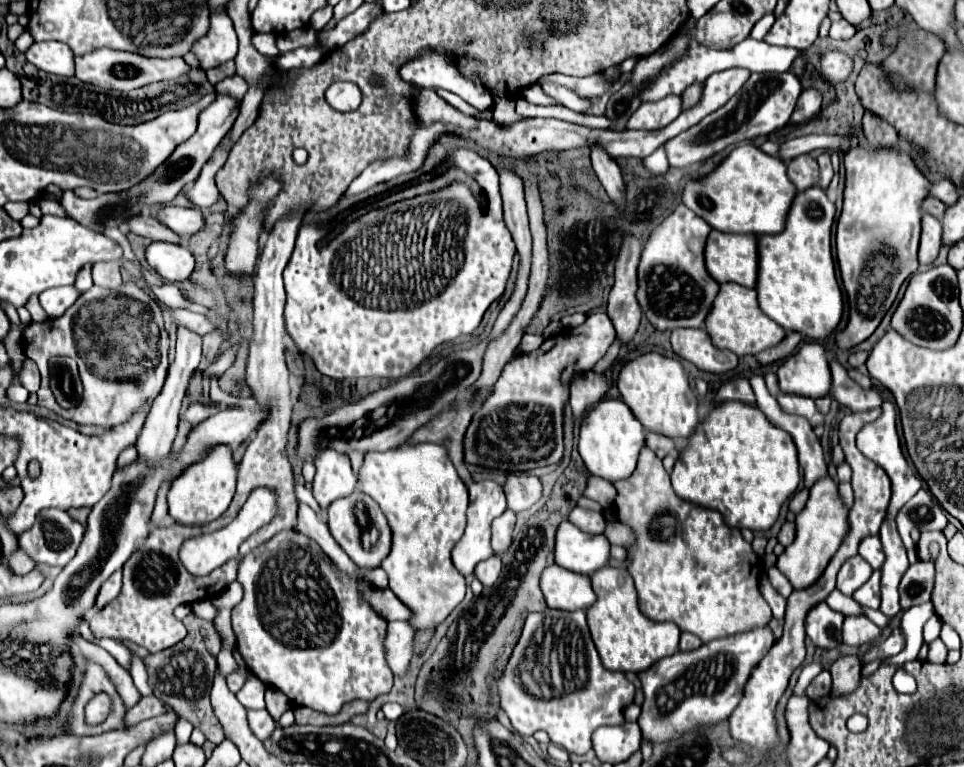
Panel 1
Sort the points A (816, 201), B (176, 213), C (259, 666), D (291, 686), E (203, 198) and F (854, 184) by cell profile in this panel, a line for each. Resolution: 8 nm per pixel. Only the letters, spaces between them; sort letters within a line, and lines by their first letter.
A
B
C D
E
F

